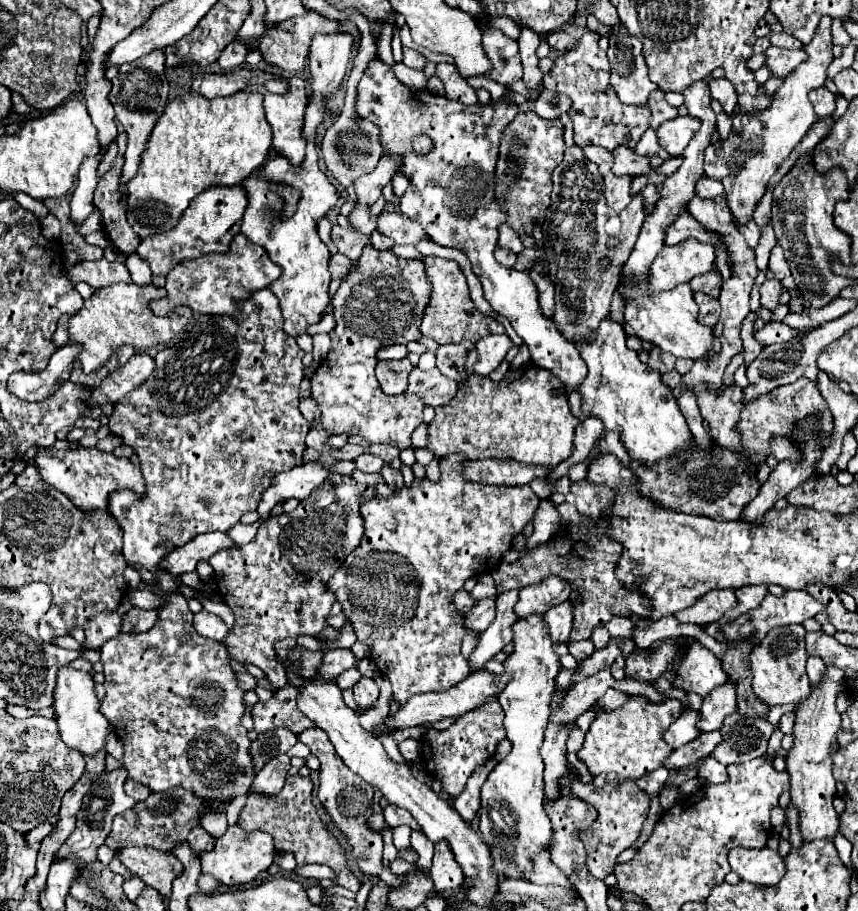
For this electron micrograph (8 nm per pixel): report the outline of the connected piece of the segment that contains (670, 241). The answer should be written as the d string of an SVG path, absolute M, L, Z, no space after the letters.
M684 211L668 229L666 233L666 245L678 245L682 239L690 239L694 237L700 243L710 243L714 247L724 245L722 235L704 229L700 223L696 223L696 219L692 215L688 215L688 211Z

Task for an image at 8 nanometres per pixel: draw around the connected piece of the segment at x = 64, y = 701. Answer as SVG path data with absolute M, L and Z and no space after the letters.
M62 667L58 671L58 683L54 689L54 707L56 707L56 721L60 727L62 741L68 747L80 751L82 755L90 755L90 757L106 749L110 723L100 713L100 701L94 695L94 681L88 673L76 671L72 667Z

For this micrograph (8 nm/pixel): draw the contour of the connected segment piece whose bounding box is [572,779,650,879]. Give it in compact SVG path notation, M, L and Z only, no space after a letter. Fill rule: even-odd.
M606 779L606 785L600 789L594 787L592 783L588 783L588 785L574 783L572 793L582 797L582 801L586 801L598 809L598 821L594 823L594 827L590 827L590 831L582 833L582 841L586 843L586 849L590 855L588 867L590 867L592 875L598 879L604 879L614 871L616 857L638 839L638 835L642 831L642 823L646 821L646 815L648 815L650 797L636 783L624 783L622 787L618 787L618 783L614 783L614 779Z

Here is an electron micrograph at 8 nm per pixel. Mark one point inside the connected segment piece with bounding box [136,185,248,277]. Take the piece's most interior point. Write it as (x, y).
(209, 225)

